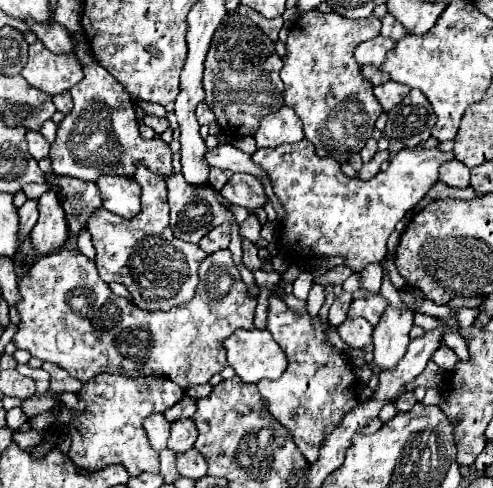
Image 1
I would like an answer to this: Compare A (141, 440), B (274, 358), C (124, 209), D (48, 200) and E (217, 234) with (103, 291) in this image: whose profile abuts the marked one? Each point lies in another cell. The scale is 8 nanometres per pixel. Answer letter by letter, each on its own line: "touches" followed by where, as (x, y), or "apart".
A: touches (137, 376)
B: touches (228, 337)
C: apart
D: touches (50, 253)
E: touches (217, 250)

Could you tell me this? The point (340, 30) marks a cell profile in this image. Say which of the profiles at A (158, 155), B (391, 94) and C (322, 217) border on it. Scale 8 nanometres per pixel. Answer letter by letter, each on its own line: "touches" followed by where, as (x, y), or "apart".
A: apart
B: touches (376, 98)
C: touches (318, 155)

